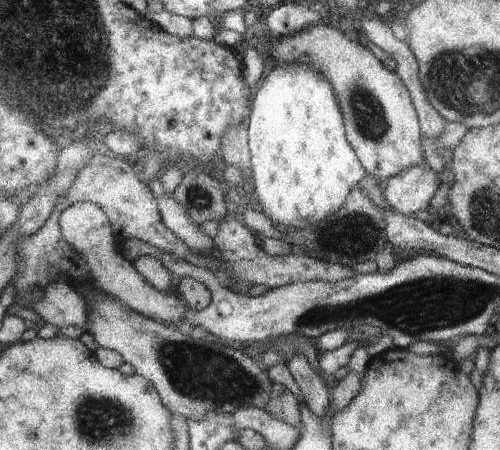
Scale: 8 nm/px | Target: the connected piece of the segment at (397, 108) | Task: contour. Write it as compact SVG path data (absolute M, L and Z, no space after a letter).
M318 24L278 39L272 44L269 52L272 52L268 54L269 58L272 56L276 63L273 69L288 64L303 64L309 66L314 72L322 74L330 82L336 100L341 106L348 140L354 146L369 176L389 179L403 172L404 169L426 164L419 140L419 135L422 134L421 127L418 125L417 114L414 112L408 89L394 71L392 72L382 61L379 61L370 50L370 45L363 46L361 43L351 41L343 31L335 27Z

